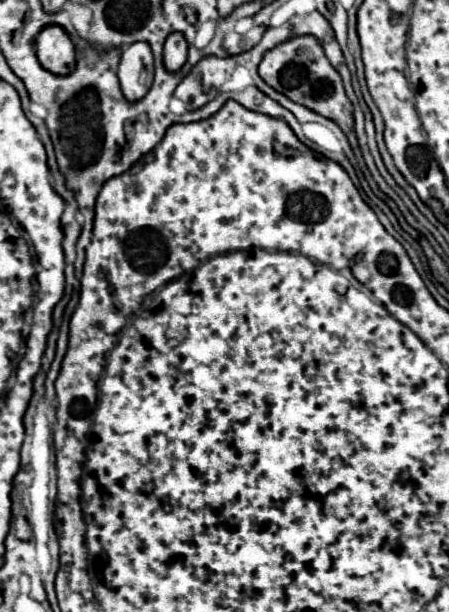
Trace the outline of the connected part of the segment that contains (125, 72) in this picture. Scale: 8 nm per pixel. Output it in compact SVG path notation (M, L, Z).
M132 43L124 49L118 79L128 101L142 99L154 81L154 57L148 43Z

